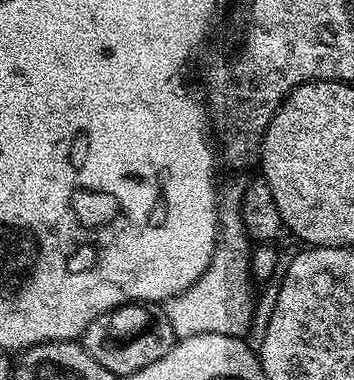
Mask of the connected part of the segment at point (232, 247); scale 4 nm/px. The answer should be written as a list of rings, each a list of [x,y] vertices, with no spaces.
[[[232,175],[228,186],[223,186],[218,201],[220,211],[220,236],[216,239],[216,250],[199,279],[186,291],[163,302],[162,308],[170,327],[174,327],[177,338],[190,335],[230,335],[243,338],[252,325],[252,288],[250,280],[250,238],[240,221],[240,200],[249,178]]]

